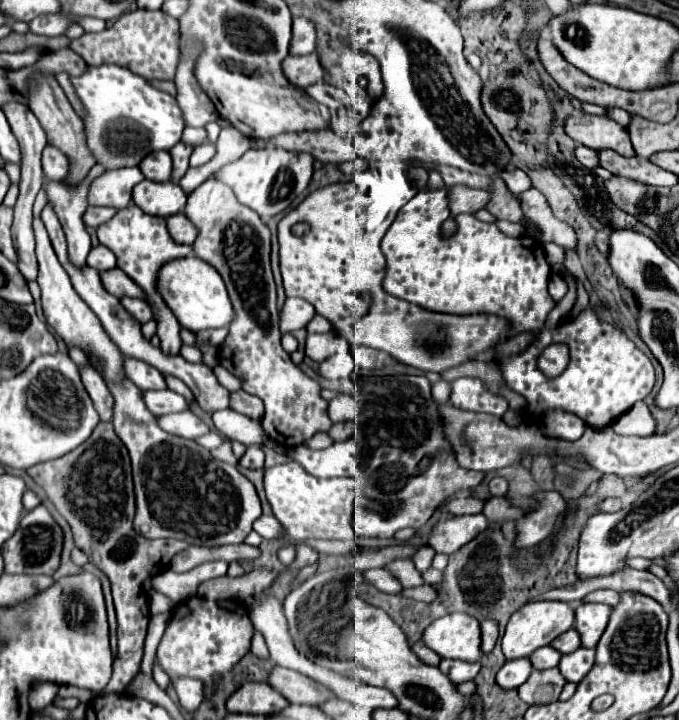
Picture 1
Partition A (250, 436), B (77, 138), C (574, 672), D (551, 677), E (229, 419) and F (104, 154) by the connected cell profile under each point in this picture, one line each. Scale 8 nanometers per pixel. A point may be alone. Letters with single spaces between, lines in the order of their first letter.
A E
B
C
D
F

